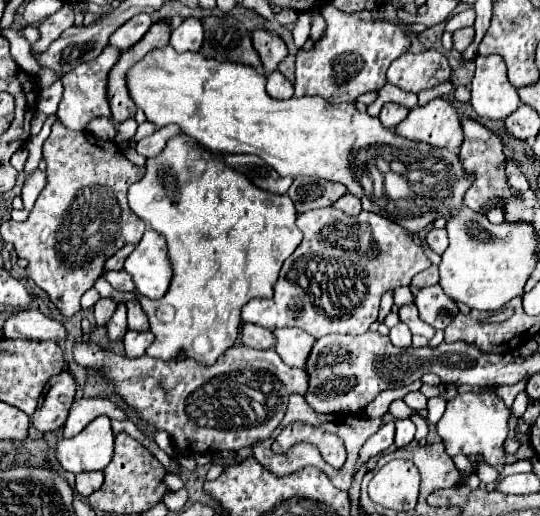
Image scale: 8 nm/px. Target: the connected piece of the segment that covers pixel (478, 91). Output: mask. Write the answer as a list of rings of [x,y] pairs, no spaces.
[[[477,56],[477,70],[471,82],[471,106],[473,110],[491,120],[503,120],[515,108],[519,108],[521,100],[517,90],[509,84],[505,76],[505,62],[501,56]]]

